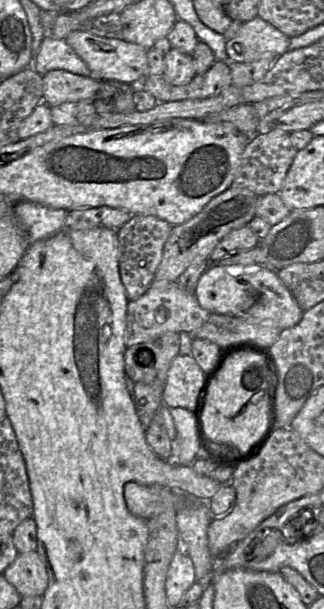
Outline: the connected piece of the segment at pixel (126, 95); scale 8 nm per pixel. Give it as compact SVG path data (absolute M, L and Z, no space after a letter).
M101 81L95 99L92 101L97 114L135 111L134 89L131 84L118 81Z

